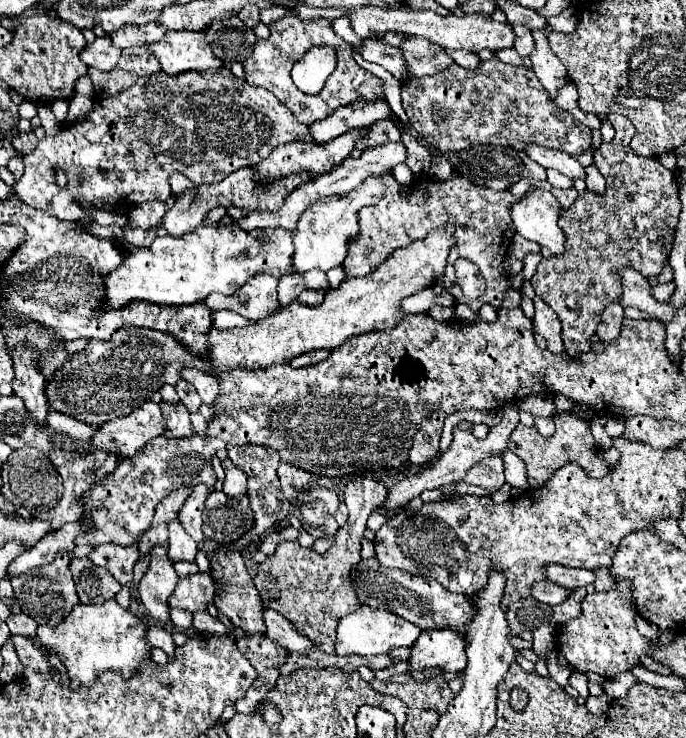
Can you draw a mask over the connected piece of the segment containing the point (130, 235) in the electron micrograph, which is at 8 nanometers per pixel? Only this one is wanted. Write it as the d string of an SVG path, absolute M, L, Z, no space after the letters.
M123 227L123 237L125 237L125 243L131 247L149 247L157 237L157 227L149 227L149 229Z

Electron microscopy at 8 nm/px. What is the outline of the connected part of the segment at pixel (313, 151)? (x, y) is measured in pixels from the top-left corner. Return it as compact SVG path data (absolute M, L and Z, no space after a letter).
M353 129L353 131L347 131L323 145L317 145L317 143L287 143L287 145L281 145L277 147L265 161L261 161L255 171L259 173L259 179L263 185L267 183L273 183L275 179L281 179L285 175L291 175L291 173L299 173L299 171L305 171L305 173L311 173L313 179L323 175L323 173L331 173L331 169L335 169L335 165L341 165L341 161L353 151L353 145L355 145L355 137L359 137L359 133L363 133L363 129Z

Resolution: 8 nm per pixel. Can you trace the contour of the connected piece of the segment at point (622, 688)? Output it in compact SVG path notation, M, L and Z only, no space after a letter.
M627 671L627 673L619 673L619 675L611 677L611 679L607 679L605 685L603 685L603 689L605 689L605 693L609 697L617 699L617 697L623 697L635 683L637 683L637 677Z

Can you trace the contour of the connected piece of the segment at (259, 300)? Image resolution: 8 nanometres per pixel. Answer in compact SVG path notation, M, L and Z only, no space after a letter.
M259 275L247 281L243 289L235 295L225 296L220 293L212 293L205 299L206 305L212 311L229 310L241 313L243 317L251 321L259 321L269 317L279 309L279 297L277 297L277 285L279 281L271 275Z

